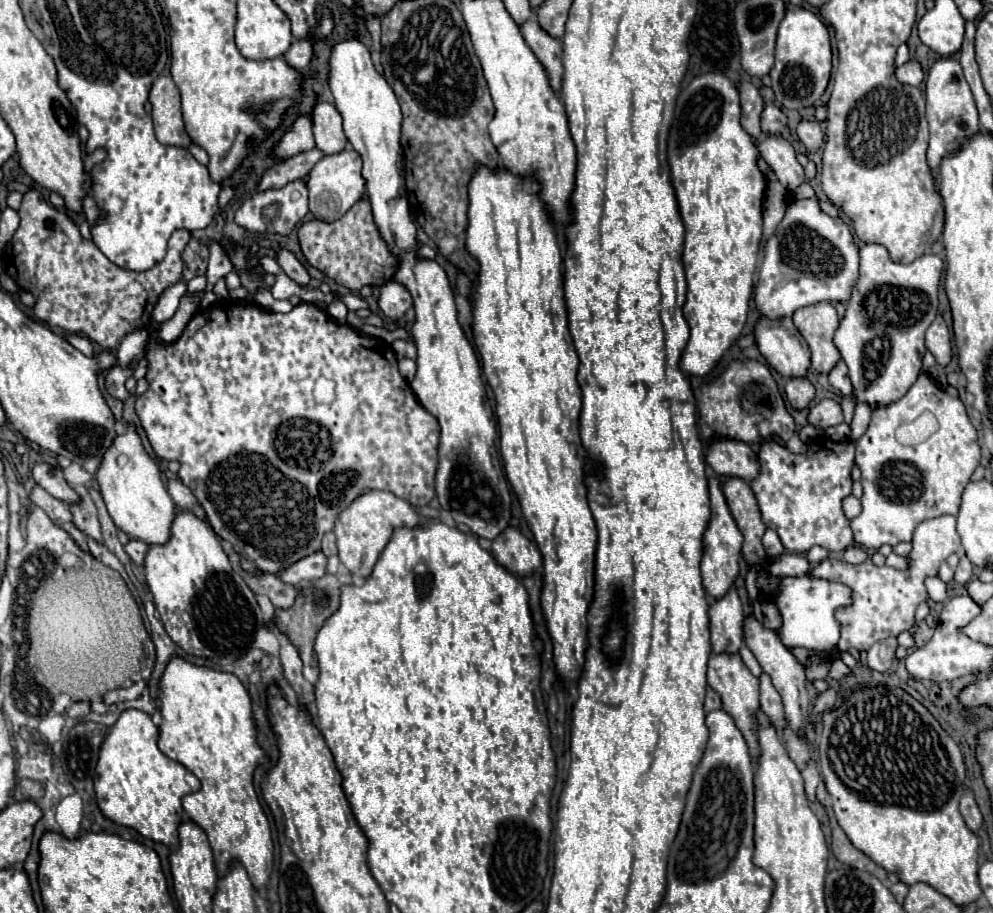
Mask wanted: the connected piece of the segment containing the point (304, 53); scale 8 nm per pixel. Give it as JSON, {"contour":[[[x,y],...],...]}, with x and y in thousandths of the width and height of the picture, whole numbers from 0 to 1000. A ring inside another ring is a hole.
{"contour":[[[296,44],[292,55],[286,59],[286,66],[296,77],[308,79],[312,72],[312,66],[314,66],[314,46],[312,44]]]}

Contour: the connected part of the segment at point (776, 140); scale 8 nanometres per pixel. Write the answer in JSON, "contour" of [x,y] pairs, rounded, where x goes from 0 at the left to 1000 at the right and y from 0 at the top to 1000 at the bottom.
{"contour":[[[771,149],[763,156],[763,164],[771,180],[779,186],[785,202],[800,210],[808,199],[812,199],[810,184],[802,175],[802,166],[788,149]]]}

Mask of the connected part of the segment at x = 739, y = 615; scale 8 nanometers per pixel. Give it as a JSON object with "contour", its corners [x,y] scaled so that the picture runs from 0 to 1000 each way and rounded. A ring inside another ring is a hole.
{"contour":[[[741,644],[715,664],[715,694],[721,716],[743,716],[749,703],[749,670]]]}

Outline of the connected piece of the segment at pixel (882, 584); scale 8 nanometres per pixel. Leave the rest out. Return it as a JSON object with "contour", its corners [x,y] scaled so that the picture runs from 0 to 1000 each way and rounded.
{"contour":[[[945,565],[939,570],[931,570],[920,581],[918,605],[914,607],[916,620],[911,625],[894,620],[880,620],[874,611],[866,620],[832,611],[822,618],[814,631],[830,633],[836,637],[846,637],[858,646],[858,664],[850,664],[850,668],[842,668],[842,679],[846,681],[846,703],[844,710],[852,714],[854,710],[874,712],[884,701],[894,697],[904,697],[908,690],[916,690],[920,683],[920,670],[926,659],[935,657],[935,648],[931,635],[935,631],[943,631],[947,618],[967,600],[967,589],[963,583],[961,565]]]}

